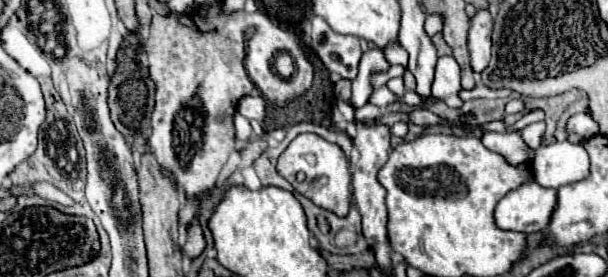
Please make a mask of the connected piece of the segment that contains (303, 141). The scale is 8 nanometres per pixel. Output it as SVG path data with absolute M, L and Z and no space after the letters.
M300 134L286 152L278 158L278 172L306 198L310 198L316 206L332 210L338 216L348 214L348 204L352 200L350 188L350 168L344 152L316 134Z

